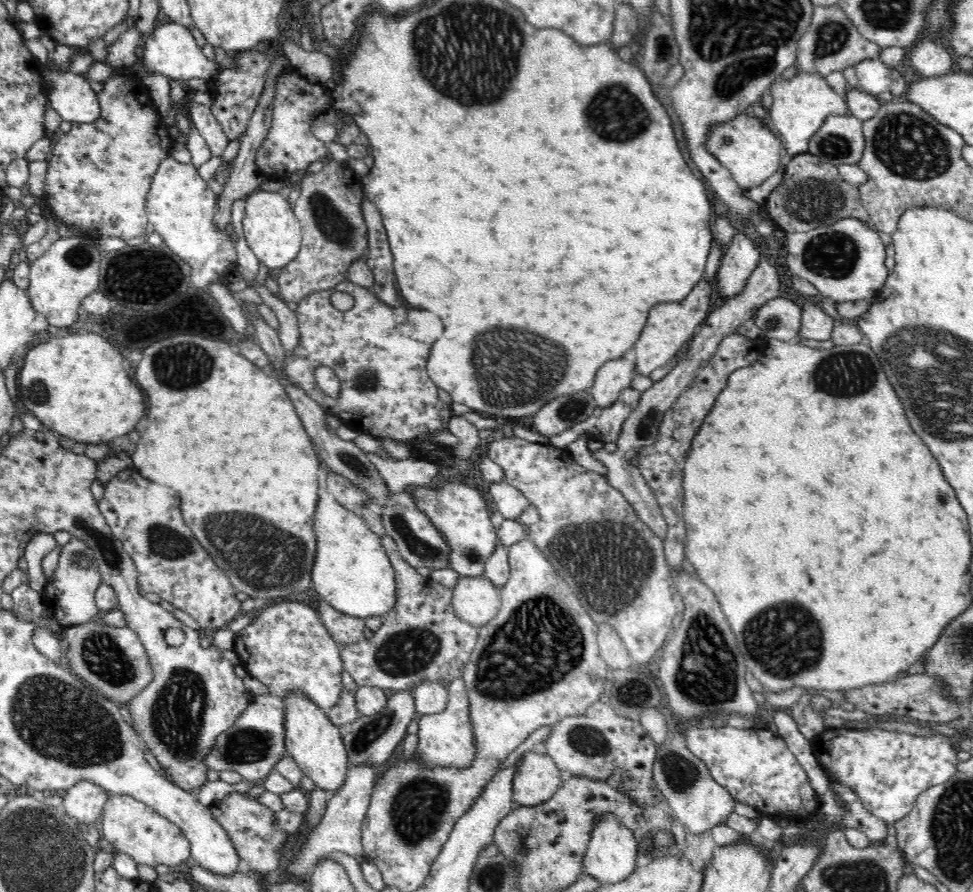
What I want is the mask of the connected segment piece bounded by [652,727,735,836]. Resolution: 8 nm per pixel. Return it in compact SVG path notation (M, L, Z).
M677 727L674 731L668 730L664 744L656 744L653 779L677 820L691 834L700 836L715 826L726 825L728 817L735 812L735 798L714 780L706 764L689 751L685 739L686 729Z

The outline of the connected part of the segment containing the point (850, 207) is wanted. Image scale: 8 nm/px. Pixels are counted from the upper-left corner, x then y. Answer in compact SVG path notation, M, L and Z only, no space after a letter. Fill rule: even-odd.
M794 154L783 174L783 180L764 201L769 218L784 233L808 232L820 225L830 226L840 218L857 218L872 225L868 211L860 200L858 186L846 182L833 164L813 154Z

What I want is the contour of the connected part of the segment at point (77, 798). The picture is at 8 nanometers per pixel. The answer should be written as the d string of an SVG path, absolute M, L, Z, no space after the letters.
M80 781L62 792L62 810L78 823L97 824L110 794L90 781Z

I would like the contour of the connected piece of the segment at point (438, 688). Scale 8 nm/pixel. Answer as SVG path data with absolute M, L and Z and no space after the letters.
M424 680L411 689L414 695L415 710L424 716L444 712L448 704L448 693L445 685Z

